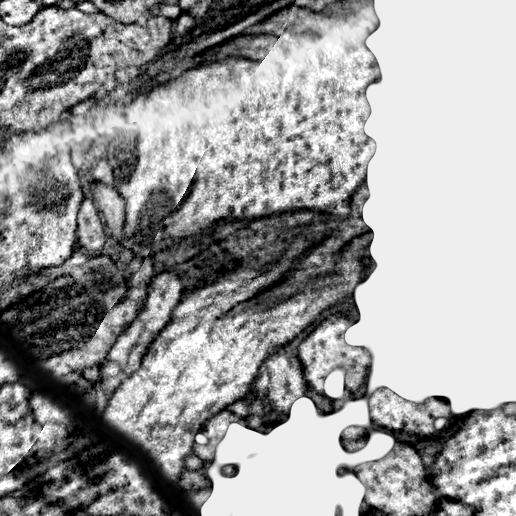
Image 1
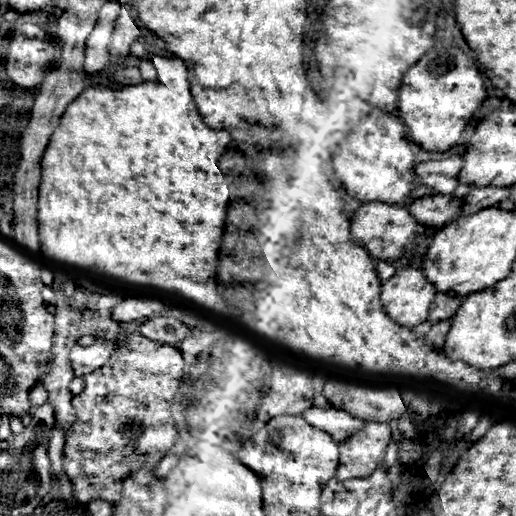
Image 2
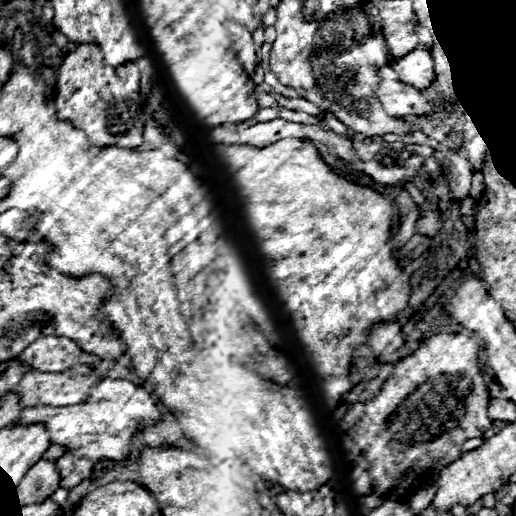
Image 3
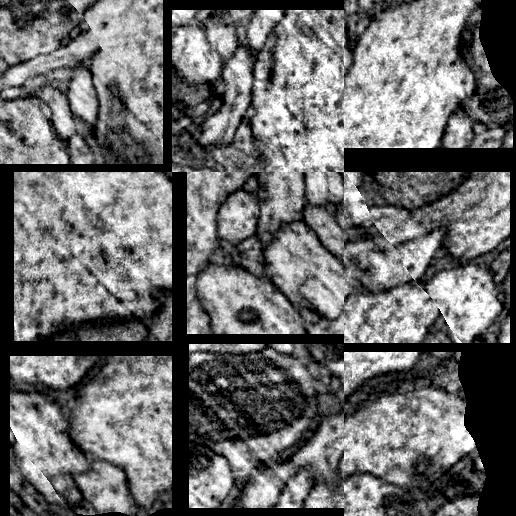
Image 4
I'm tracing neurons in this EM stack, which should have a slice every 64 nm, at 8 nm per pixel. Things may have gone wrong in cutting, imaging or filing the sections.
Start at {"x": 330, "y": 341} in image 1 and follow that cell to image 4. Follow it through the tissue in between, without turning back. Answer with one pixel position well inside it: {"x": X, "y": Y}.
{"x": 464, "y": 302}

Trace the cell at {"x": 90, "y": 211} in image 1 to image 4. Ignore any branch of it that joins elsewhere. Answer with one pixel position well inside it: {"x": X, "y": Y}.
{"x": 81, "y": 159}

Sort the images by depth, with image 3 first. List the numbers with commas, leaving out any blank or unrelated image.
3, 4, 2, 1

